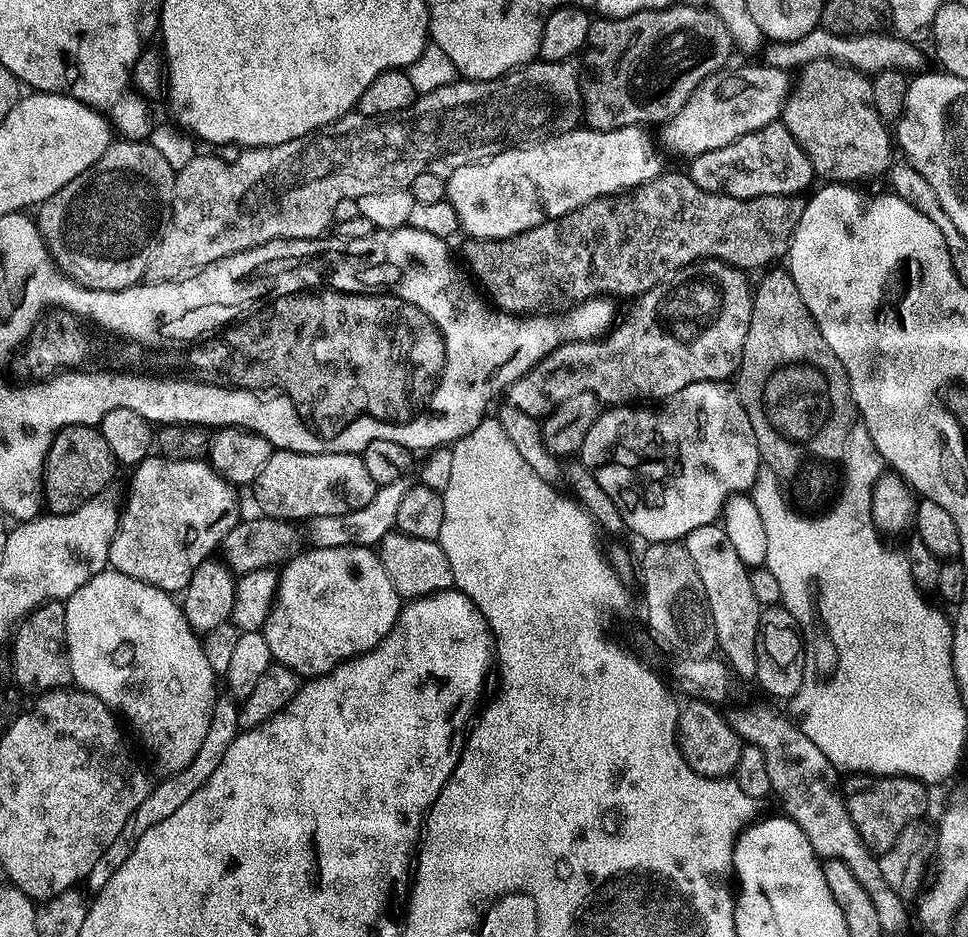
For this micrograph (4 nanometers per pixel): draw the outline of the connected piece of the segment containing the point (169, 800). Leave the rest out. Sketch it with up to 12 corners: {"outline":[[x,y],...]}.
{"outline":[[217,699],[194,762],[149,787],[106,846],[87,887],[99,890],[138,838],[170,818],[218,770],[242,731],[237,701]]}

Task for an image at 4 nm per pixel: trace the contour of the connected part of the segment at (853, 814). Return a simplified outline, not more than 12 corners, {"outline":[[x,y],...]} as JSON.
{"outline":[[882,776],[847,793],[865,846],[879,854],[925,815],[930,788]]}

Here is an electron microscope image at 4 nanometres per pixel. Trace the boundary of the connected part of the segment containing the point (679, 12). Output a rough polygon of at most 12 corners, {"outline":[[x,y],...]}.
{"outline":[[687,2],[596,18],[582,120],[663,125],[734,56]]}

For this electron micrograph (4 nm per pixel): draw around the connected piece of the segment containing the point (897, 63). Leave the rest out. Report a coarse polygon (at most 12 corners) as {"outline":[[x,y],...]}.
{"outline":[[817,26],[769,43],[762,60],[799,70],[835,60],[865,74],[919,73],[924,56],[899,34],[839,36]]}

